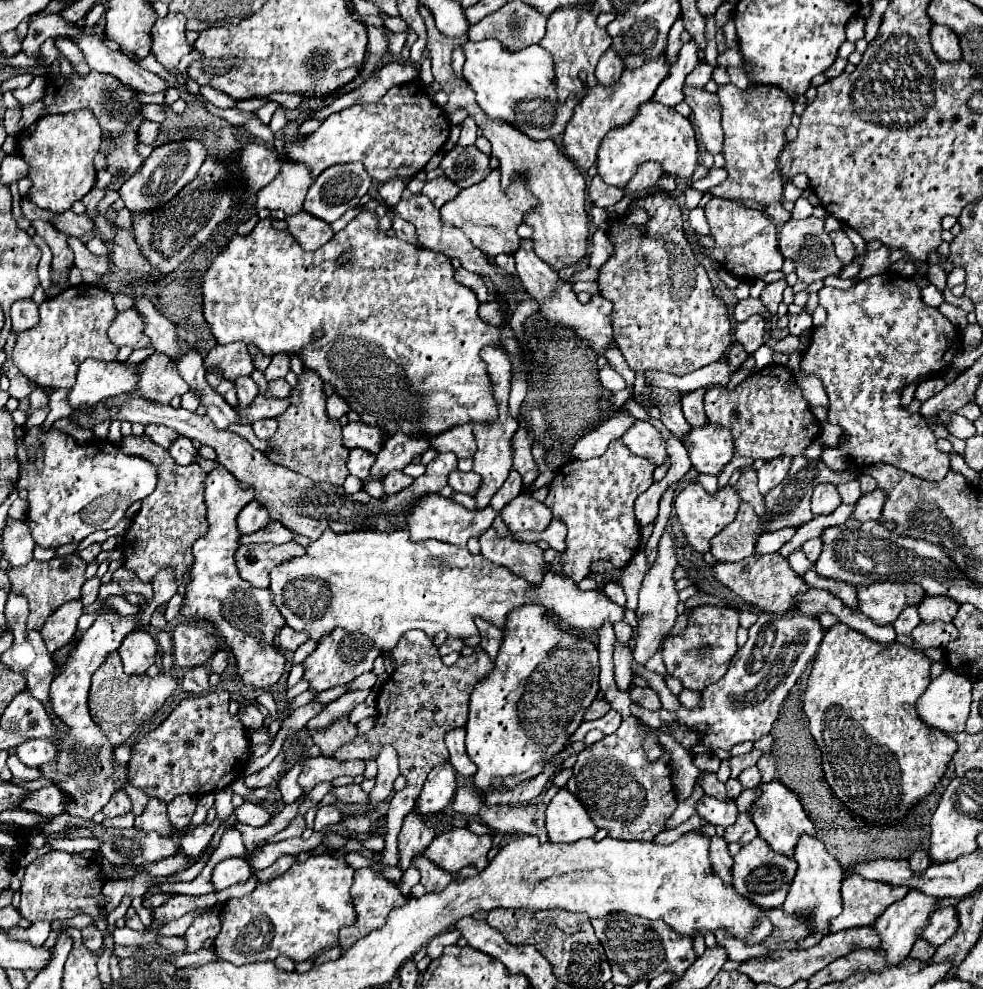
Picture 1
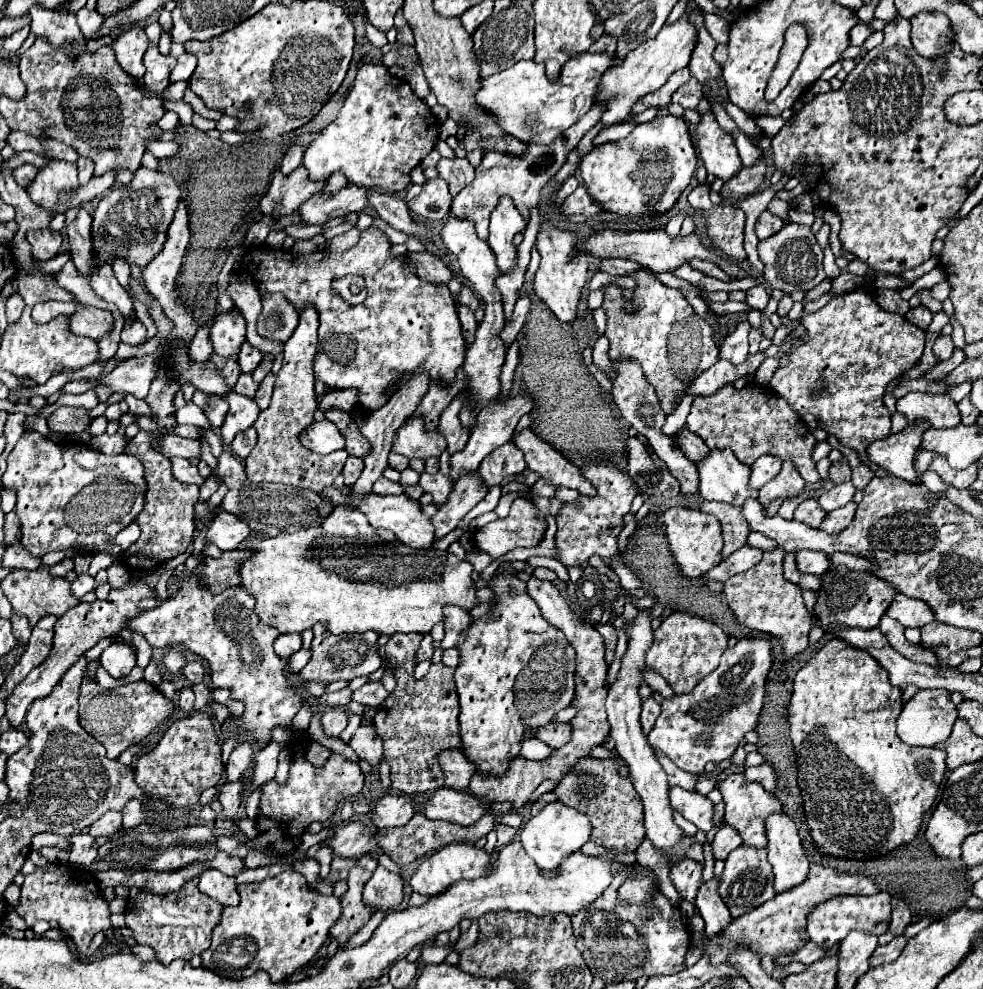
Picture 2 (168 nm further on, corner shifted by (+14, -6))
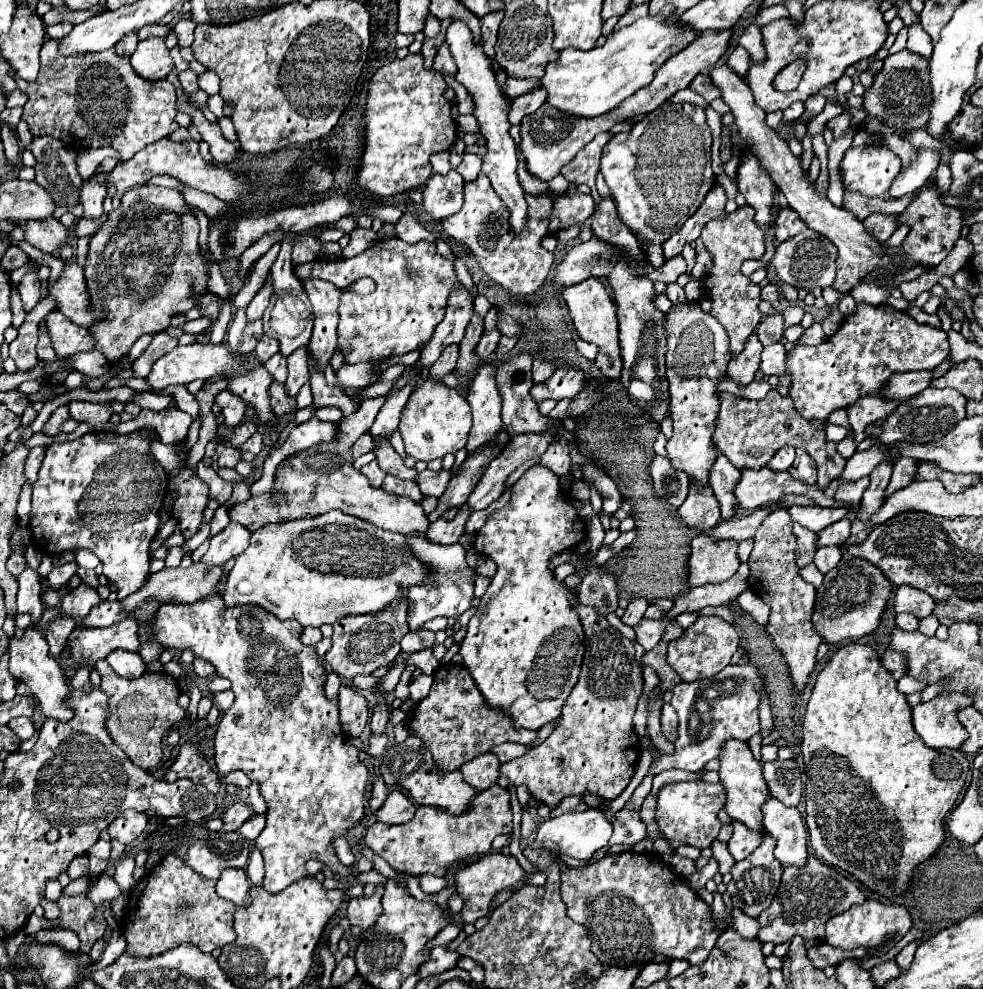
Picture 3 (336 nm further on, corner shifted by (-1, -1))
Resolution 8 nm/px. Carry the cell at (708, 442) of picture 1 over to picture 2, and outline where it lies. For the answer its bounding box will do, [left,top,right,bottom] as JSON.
[696,449,758,507]

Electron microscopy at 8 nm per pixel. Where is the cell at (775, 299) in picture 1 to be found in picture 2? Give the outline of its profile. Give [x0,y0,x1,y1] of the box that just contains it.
[746,285,768,309]

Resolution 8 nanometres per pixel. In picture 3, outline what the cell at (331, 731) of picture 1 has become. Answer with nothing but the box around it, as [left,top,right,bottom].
[339,686,369,736]

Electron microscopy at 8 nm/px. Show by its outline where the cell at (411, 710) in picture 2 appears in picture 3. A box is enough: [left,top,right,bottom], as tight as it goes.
[407,662,537,774]

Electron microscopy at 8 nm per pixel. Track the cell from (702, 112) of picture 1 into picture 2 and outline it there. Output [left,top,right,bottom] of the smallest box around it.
[696,113,742,181]

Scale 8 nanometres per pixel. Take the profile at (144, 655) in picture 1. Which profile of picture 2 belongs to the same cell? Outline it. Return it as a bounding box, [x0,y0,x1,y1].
[100,641,136,679]

